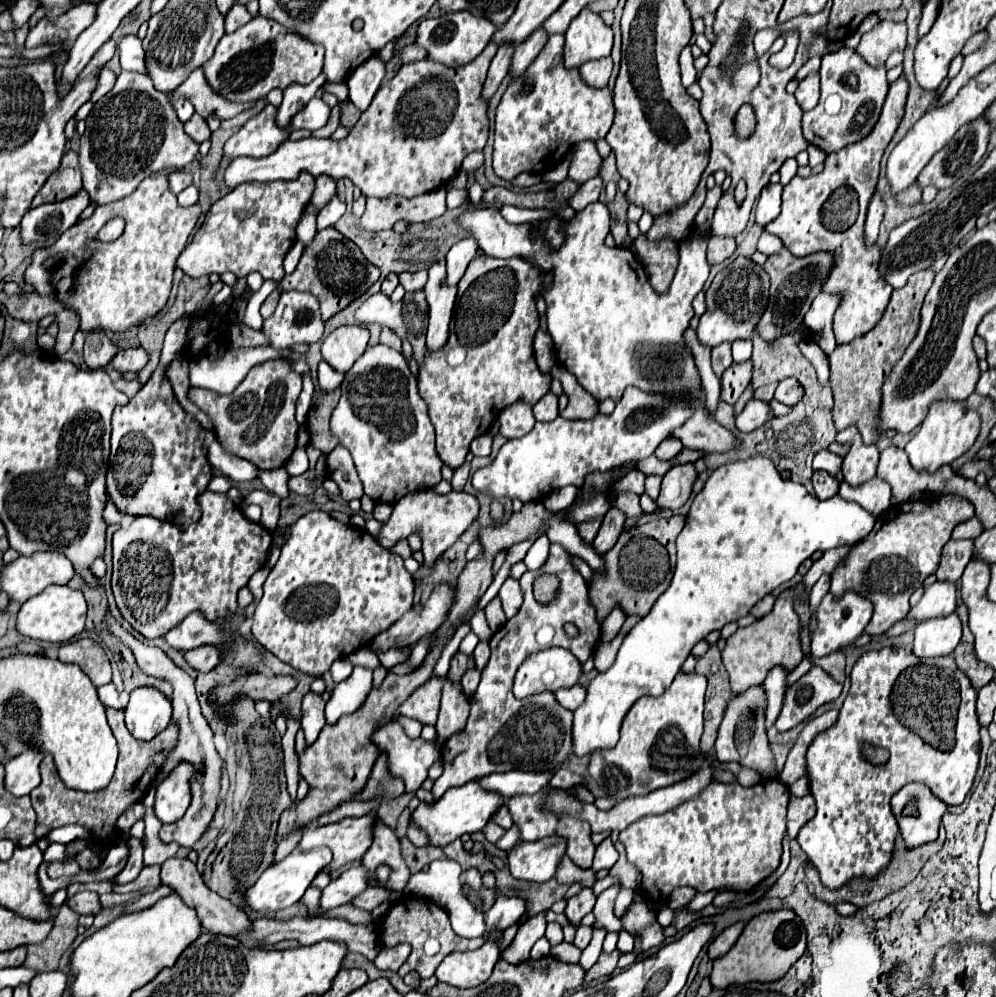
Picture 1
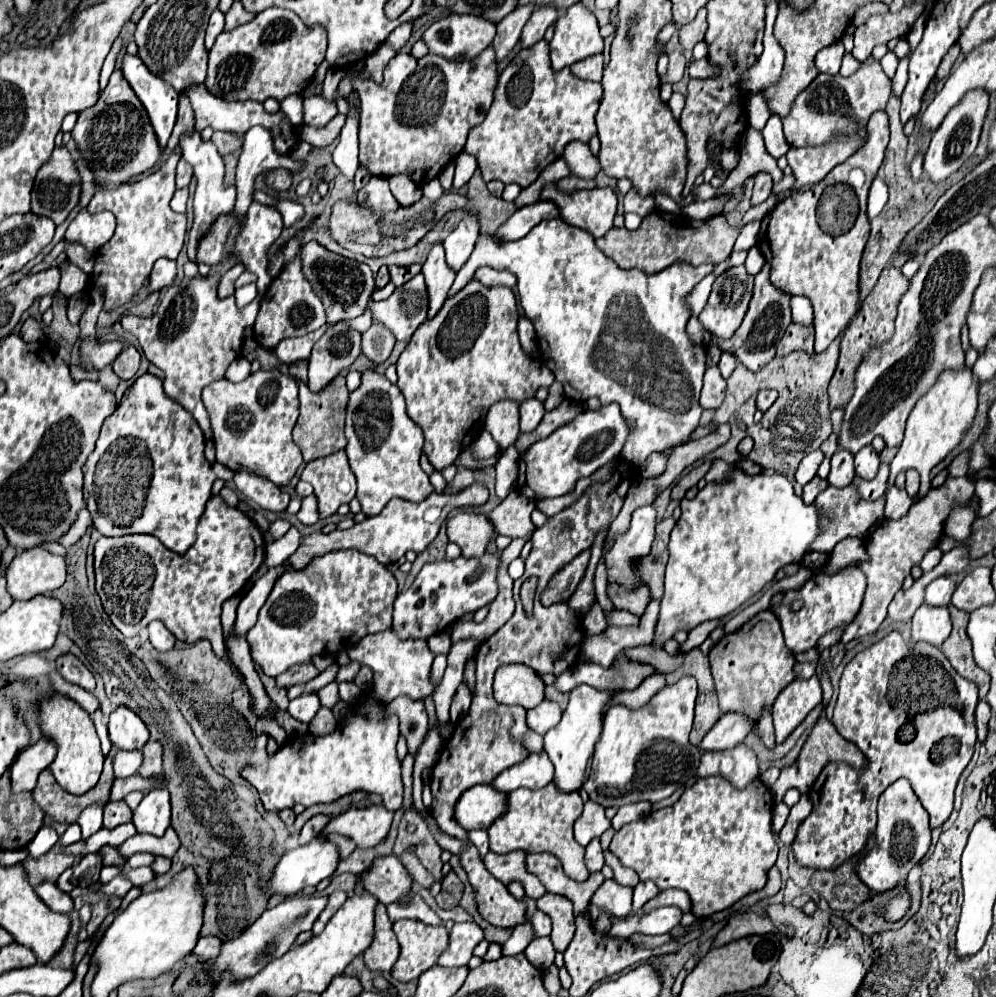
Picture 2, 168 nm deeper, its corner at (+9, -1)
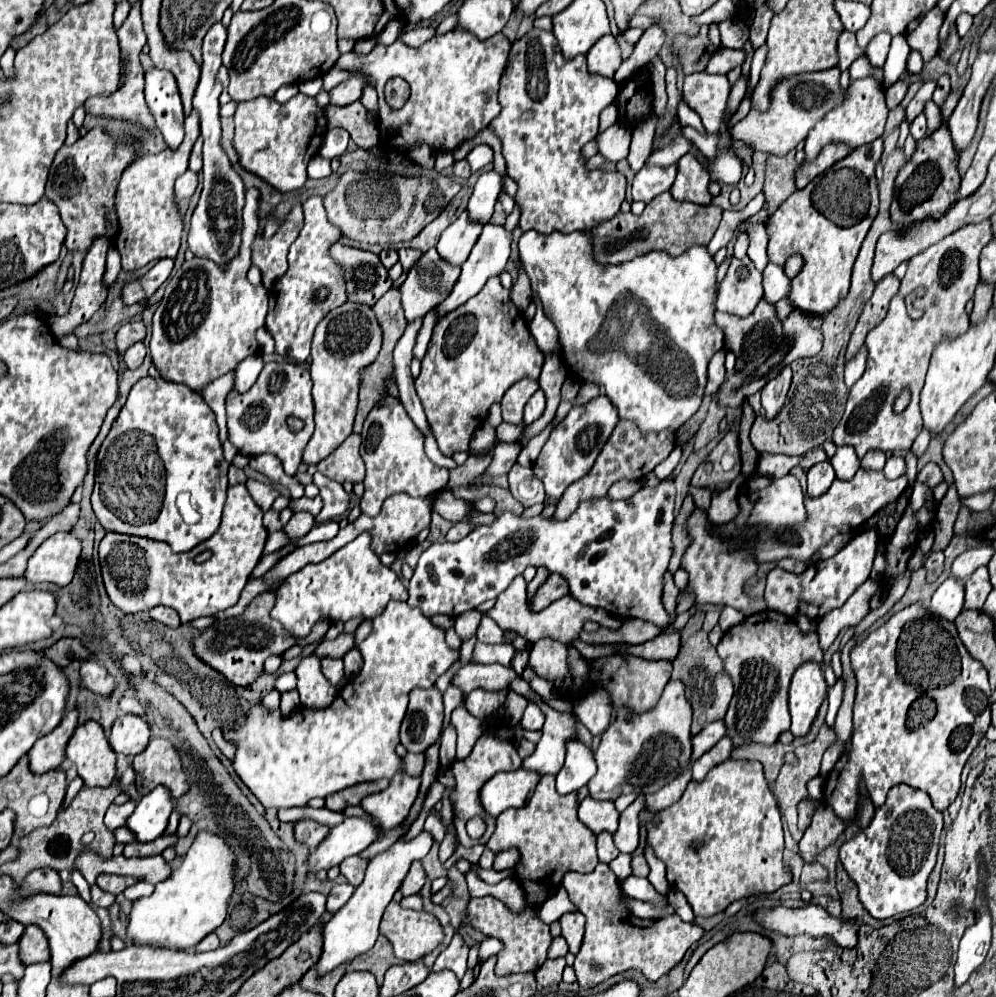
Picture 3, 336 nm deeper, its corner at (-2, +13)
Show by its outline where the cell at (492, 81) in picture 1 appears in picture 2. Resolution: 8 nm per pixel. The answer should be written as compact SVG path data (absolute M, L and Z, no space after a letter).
M527 4L527 6L517 6L509 16L505 16L499 24L497 24L497 36L493 40L493 50L497 54L497 62L501 62L511 50L513 46L519 42L519 36L521 36L521 30L525 26L525 22L529 20L533 12L533 6Z

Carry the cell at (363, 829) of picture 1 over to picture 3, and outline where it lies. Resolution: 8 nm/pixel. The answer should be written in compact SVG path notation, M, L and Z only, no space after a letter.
M398 772L394 774L390 786L384 792L366 796L362 800L362 808L370 816L378 818L384 830L390 830L406 820L418 796L418 790L420 790L420 778Z

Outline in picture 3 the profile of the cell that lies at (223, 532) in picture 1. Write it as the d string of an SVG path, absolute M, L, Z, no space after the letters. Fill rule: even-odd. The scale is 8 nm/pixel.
M238 484L228 488L218 532L190 552L174 554L164 542L120 536L116 532L106 534L100 542L98 556L108 598L126 614L152 610L154 606L174 608L184 624L200 616L214 616L216 612L234 606L262 556L268 538L268 532L262 526L262 514L264 512L248 494L246 484ZM206 550L212 552L212 556L206 562L196 564L196 556Z

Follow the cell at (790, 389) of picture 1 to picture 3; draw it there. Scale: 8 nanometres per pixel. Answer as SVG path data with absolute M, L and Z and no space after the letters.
M784 368L778 374L778 378L770 380L762 388L762 408L766 412L766 420L774 420L780 414L780 410L786 402L790 382L792 382L792 372L790 372L790 368Z

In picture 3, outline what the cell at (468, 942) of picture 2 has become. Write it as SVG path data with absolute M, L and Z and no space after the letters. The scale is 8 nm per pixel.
M454 936L450 946L436 958L432 972L440 970L452 970L458 980L462 980L466 972L466 958L468 958L468 948L464 946L464 940L460 936Z

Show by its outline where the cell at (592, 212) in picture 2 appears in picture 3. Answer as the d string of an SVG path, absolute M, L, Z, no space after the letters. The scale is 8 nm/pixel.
M532 28L510 48L506 70L500 78L498 100L502 112L490 122L498 138L502 140L502 154L506 160L506 176L518 184L514 196L520 208L518 226L526 230L536 230L540 234L562 232L570 234L576 230L590 230L598 222L606 222L618 214L620 204L626 194L626 178L618 171L590 170L580 150L586 142L598 134L600 112L614 102L618 96L616 82L612 78L594 76L586 68L586 56L576 56L566 60L558 48L552 32Z

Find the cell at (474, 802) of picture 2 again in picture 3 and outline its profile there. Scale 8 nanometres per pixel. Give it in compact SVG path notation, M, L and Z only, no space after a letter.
M526 768L496 774L482 788L484 810L492 816L498 816L508 808L520 808L528 802L540 778L542 776L538 772L530 772Z

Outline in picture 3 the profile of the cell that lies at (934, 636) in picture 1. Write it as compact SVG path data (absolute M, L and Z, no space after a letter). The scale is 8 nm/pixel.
M946 578L932 596L930 612L946 620L956 620L964 606L964 582L958 578Z

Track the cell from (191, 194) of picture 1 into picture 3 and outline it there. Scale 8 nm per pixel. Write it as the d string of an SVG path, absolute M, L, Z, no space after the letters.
M186 170L182 176L178 176L178 178L176 178L174 194L176 194L178 198L190 198L190 196L194 194L196 186L198 186L198 174L194 174L194 172Z

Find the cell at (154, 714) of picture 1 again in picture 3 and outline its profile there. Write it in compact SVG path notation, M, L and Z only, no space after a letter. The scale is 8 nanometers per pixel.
M134 714L120 716L112 726L108 742L116 754L136 756L150 742L150 726L140 716L134 716Z

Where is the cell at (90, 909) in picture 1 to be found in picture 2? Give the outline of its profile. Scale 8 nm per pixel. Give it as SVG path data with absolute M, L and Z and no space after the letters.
M41 884L35 888L39 898L53 910L53 912L65 912L69 914L73 910L73 898L65 892L61 892L55 884Z

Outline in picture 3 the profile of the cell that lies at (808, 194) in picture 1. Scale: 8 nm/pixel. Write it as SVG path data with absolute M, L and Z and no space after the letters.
M878 138L872 144L856 148L846 160L836 164L844 168L834 166L826 170L804 190L796 190L768 218L768 260L784 264L794 252L804 256L804 268L790 282L792 290L788 292L788 300L794 308L810 314L832 312L836 302L846 294L846 288L850 288L850 270L858 256L858 246L862 246L866 230L870 230L870 222L874 214L878 214L874 166L882 156L882 146L882 138Z

